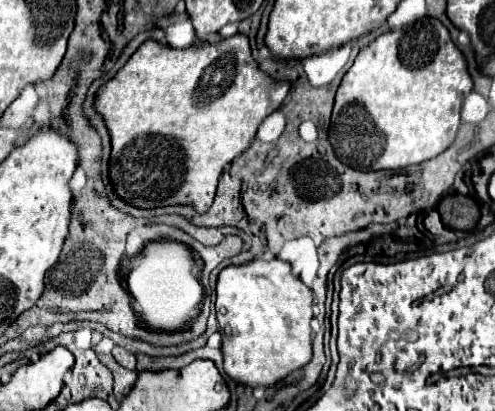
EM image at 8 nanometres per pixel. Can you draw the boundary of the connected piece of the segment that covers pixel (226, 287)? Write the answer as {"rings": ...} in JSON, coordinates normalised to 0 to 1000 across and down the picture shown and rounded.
{"rings":[[[513,628],[485,647],[461,647],[440,672],[436,764],[448,813],[453,900],[465,920],[497,939],[549,939],[578,920],[590,900],[610,895],[630,866],[630,706],[590,667],[586,637],[549,628]]]}

